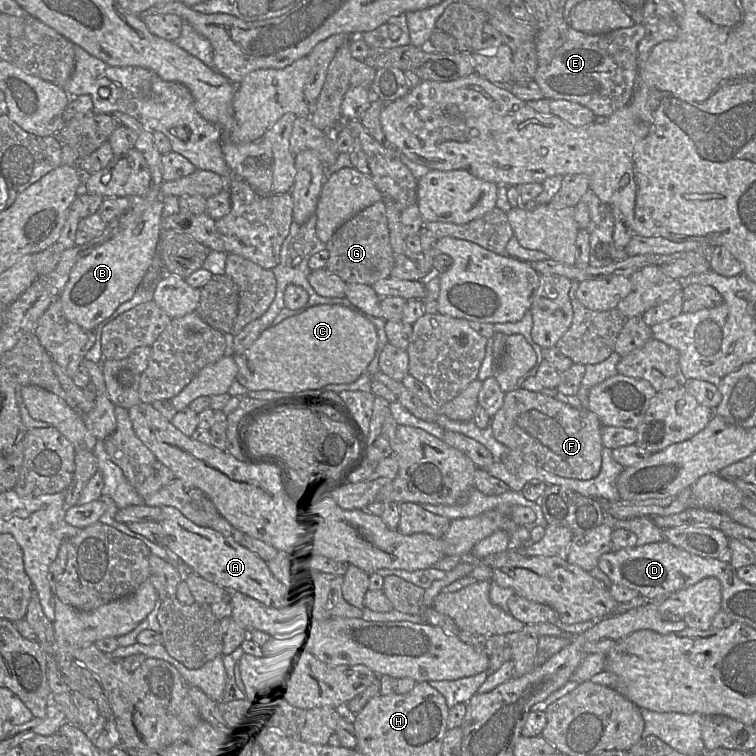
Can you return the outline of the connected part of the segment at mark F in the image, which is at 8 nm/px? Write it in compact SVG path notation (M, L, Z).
M517 388L504 395L502 407L490 418L494 438L517 451L524 462L563 478L595 478L602 464L603 449L599 418L588 408L576 408L547 396Z

